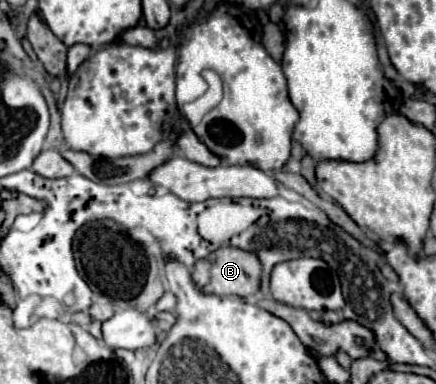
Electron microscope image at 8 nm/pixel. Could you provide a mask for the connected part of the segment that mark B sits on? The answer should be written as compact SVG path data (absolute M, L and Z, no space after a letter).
M218 248L210 256L194 264L192 282L204 294L246 298L250 294L256 294L256 290L260 288L260 272L262 272L262 266L258 264L256 256L250 256L250 252L242 252L240 248Z

